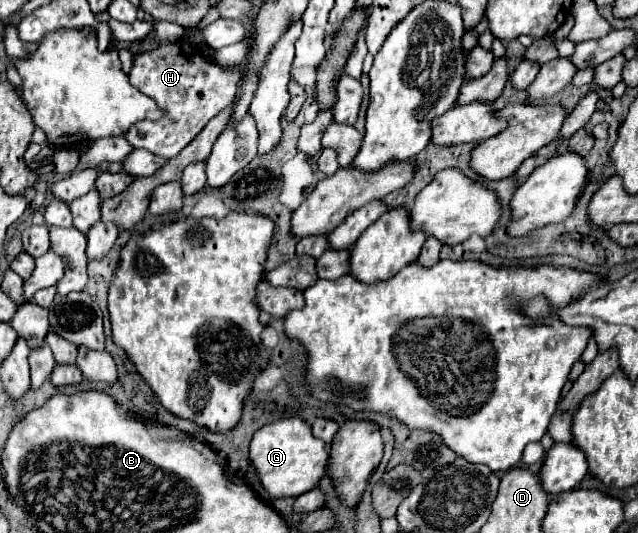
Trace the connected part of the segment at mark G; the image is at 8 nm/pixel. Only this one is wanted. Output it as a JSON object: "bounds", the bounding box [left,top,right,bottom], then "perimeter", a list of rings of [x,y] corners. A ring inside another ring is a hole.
{"bounds":[251,417,329,497],"perimeter":[[[299,417],[279,419],[261,427],[251,441],[251,463],[271,497],[299,497],[319,485],[327,471],[329,453],[321,439],[313,437],[311,425]]]}

